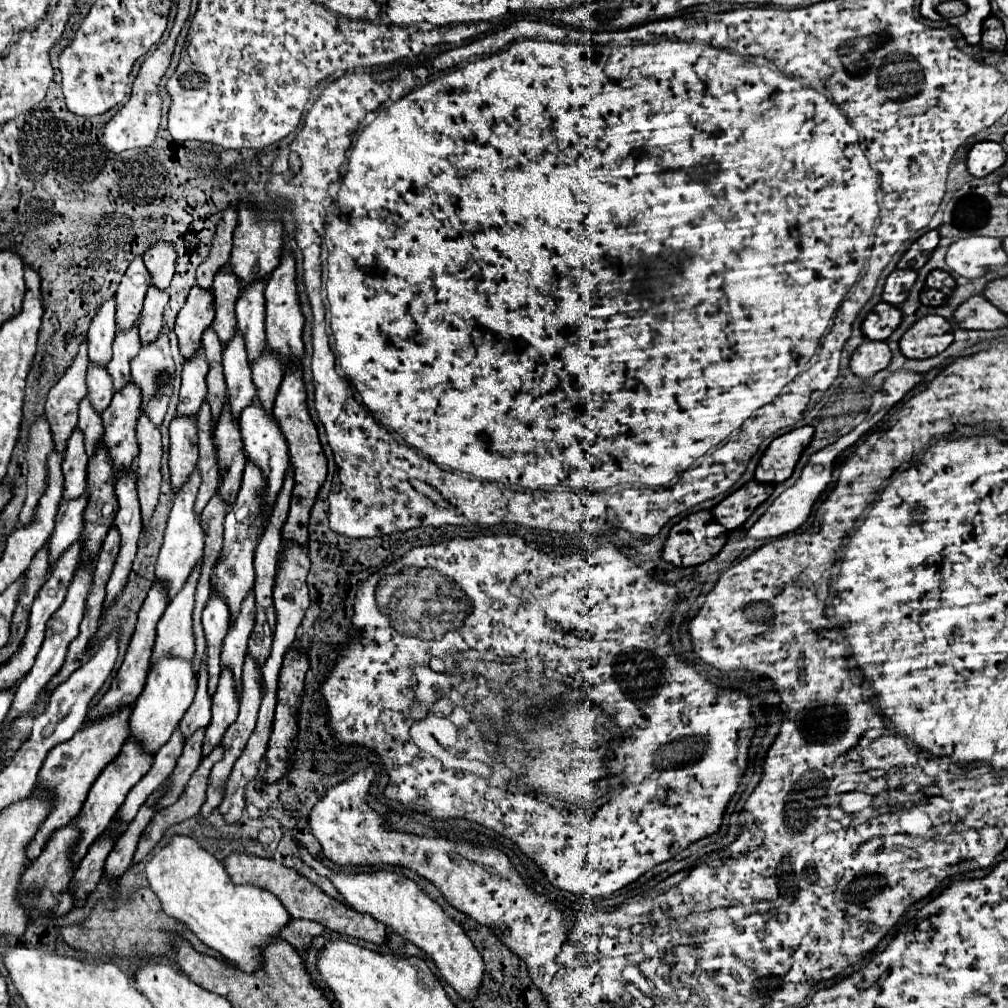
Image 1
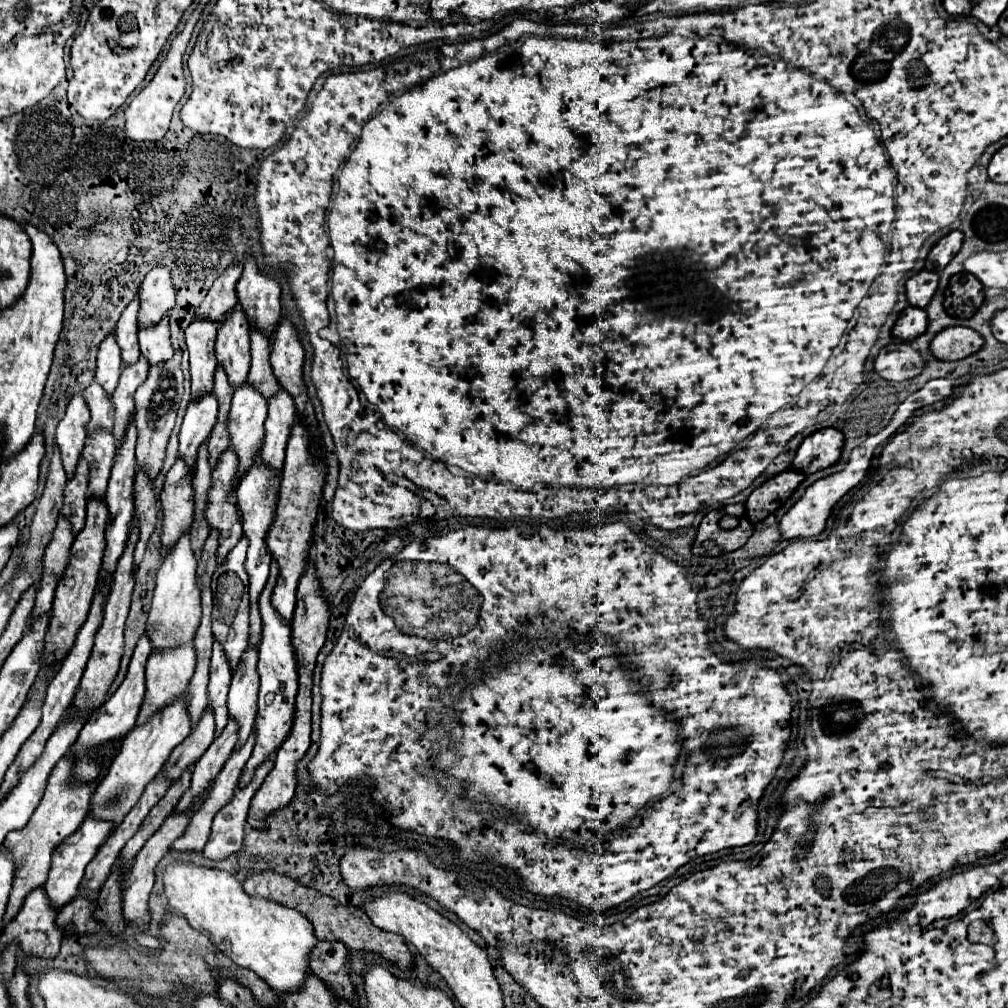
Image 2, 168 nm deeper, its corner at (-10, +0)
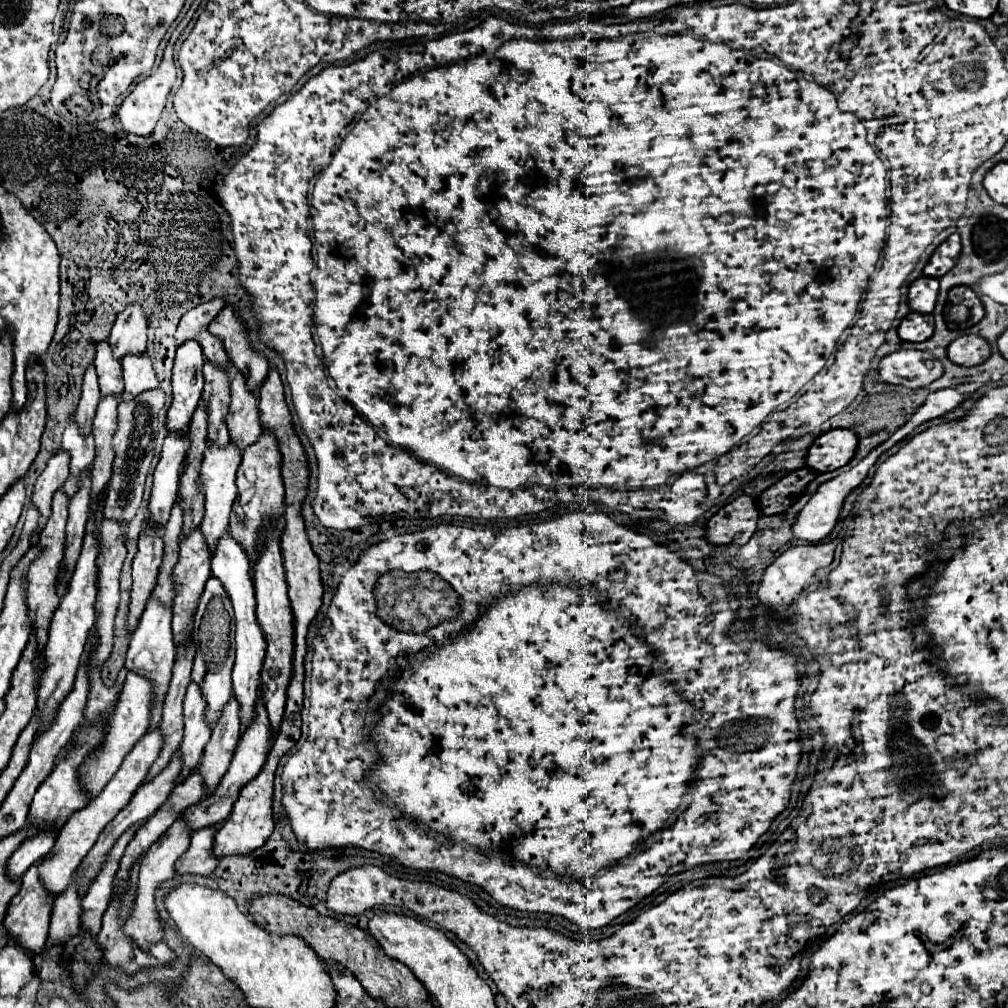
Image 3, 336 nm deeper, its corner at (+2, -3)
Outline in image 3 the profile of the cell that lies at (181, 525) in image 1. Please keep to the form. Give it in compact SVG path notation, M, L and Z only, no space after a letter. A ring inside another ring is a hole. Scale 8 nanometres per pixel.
M150 596L136 630L130 636L130 648L128 648L128 656L126 656L126 670L132 670L136 674L142 674L146 678L150 678L156 686L158 692L158 706L154 706L154 718L150 722L150 726L158 726L160 724L160 714L162 714L162 698L166 696L170 678L172 678L172 666L174 666L174 656L176 656L176 644L174 644L174 636L172 636L172 606L162 604L158 598Z

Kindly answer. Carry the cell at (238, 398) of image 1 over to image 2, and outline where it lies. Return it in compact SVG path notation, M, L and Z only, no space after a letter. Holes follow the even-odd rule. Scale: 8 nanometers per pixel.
M244 383L234 391L228 415L228 431L230 431L230 449L238 455L238 471L234 477L236 487L238 479L246 475L246 467L254 463L254 455L258 455L262 447L266 413L268 403L254 387Z

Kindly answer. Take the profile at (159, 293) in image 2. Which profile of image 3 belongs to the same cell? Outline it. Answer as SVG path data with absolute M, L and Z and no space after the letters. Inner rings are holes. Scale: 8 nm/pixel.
M132 302L128 304L118 316L110 332L110 346L114 350L116 358L122 358L128 352L140 354L146 350L146 326L148 316L142 308L142 304Z

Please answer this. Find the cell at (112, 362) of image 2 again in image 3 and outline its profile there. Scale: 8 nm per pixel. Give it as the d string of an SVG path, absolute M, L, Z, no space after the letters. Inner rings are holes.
M90 364L86 374L84 374L84 384L82 384L82 398L76 408L76 422L82 430L82 434L88 434L92 430L92 418L96 414L96 406L100 402L100 388L98 388L98 374L96 368Z

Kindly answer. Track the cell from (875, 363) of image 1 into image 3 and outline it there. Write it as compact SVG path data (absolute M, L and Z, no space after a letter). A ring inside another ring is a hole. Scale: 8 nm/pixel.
M896 350L884 356L878 364L878 378L882 382L906 388L924 388L940 376L942 364L932 354L922 350ZM912 356L918 356L918 360L912 360Z

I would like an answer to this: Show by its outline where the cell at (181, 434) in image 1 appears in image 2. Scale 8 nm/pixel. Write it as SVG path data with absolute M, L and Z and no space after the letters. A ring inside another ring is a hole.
M178 459L174 467L168 471L164 489L160 493L160 505L162 505L162 531L160 531L160 543L162 543L162 557L166 557L166 551L170 551L170 543L178 541L178 535L186 531L186 527L192 525L192 475L186 469L186 463Z

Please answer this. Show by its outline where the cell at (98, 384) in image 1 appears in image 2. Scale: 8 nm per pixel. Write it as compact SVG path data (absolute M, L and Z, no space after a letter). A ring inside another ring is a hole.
M92 383L86 391L84 391L84 397L86 397L86 405L90 409L90 423L86 425L86 433L90 435L90 431L96 431L96 429L106 429L110 431L114 421L114 407L112 407L112 401L106 399L104 395L104 389L98 385L98 383Z

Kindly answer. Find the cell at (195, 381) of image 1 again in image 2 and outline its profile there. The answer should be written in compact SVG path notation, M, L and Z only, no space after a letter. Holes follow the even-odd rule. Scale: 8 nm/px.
M212 393L188 405L188 411L184 415L182 429L178 435L180 437L178 455L188 465L190 471L194 471L196 467L198 447L210 437L210 431L216 423L216 413L218 413L218 403Z

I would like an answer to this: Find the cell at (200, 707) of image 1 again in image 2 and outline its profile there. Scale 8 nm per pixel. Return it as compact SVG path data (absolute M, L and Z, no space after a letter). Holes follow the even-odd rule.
M208 709L202 715L196 729L184 739L182 745L178 745L172 751L170 759L162 767L162 775L166 775L166 779L170 779L172 783L178 781L182 777L182 773L206 753L206 749L210 747L212 741L214 741L214 715Z

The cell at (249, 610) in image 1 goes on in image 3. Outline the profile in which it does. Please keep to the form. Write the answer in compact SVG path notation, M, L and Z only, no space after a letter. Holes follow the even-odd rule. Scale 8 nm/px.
M230 698L212 728L212 738L206 744L204 756L200 760L200 774L206 786L218 786L222 776L226 774L232 754L236 750L240 738L240 702Z

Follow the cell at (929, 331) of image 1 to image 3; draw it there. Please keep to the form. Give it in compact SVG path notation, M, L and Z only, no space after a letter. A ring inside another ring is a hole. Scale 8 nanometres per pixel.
M958 336L948 348L948 358L958 366L976 366L990 356L990 346L978 336Z

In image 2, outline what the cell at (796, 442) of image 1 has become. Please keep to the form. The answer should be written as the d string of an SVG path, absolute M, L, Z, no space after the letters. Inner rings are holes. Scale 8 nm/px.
M834 427L820 429L804 439L800 449L796 451L792 467L806 475L826 469L840 459L842 447L844 447L844 433L840 429Z

